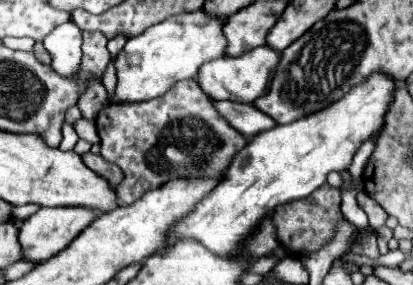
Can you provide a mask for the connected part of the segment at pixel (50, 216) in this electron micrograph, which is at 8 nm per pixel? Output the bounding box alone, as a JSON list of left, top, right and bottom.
[20,208,104,262]

